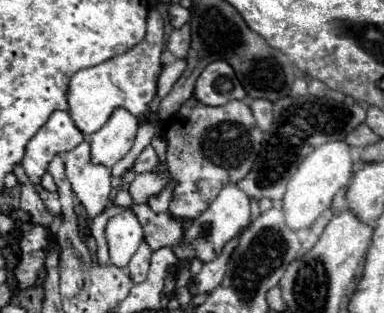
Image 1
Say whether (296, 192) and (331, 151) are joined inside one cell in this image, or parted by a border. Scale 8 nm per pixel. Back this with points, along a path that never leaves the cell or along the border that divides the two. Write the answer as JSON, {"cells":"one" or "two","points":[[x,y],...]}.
{"cells":"one","points":[[314,171]]}

